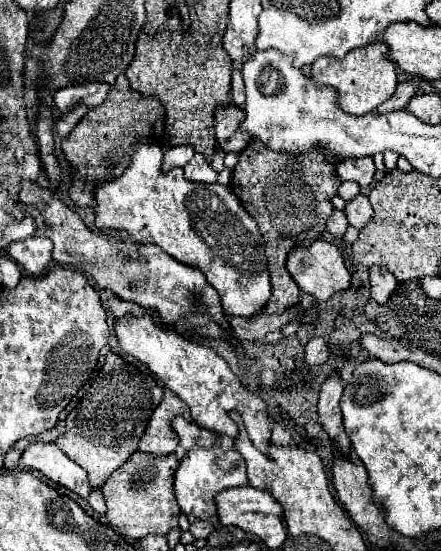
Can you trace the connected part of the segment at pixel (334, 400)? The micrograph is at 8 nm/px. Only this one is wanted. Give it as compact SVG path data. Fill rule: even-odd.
M335 370L323 384L321 384L321 392L319 392L319 422L323 424L323 428L329 432L331 440L345 452L349 454L351 450L351 442L349 436L345 434L343 428L343 416L341 416L341 408L339 408L339 400L343 394L343 378L341 378L341 370Z

